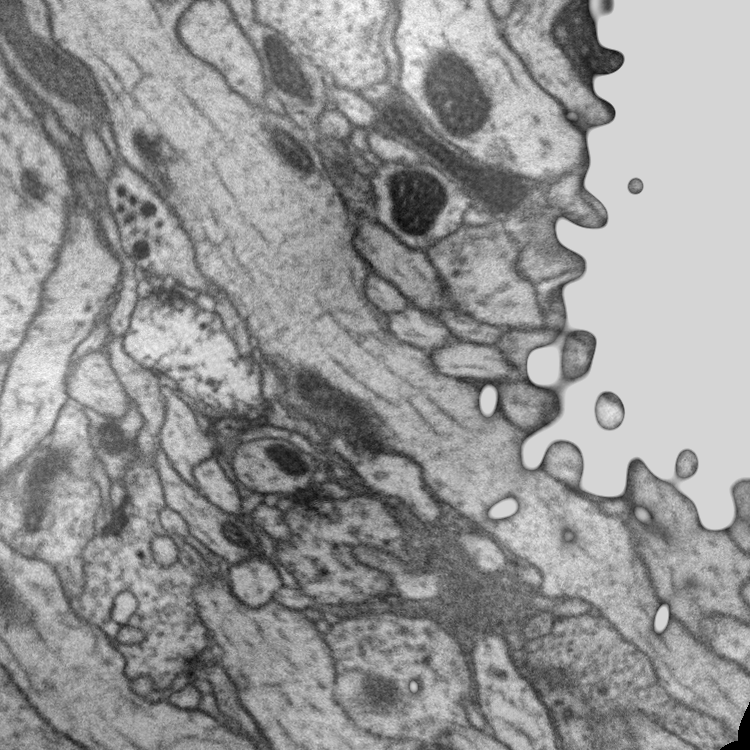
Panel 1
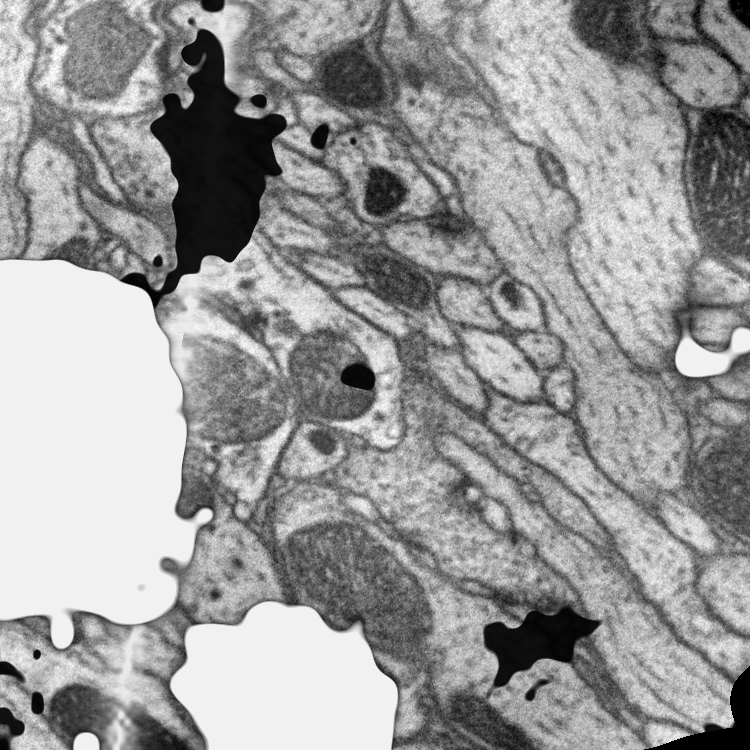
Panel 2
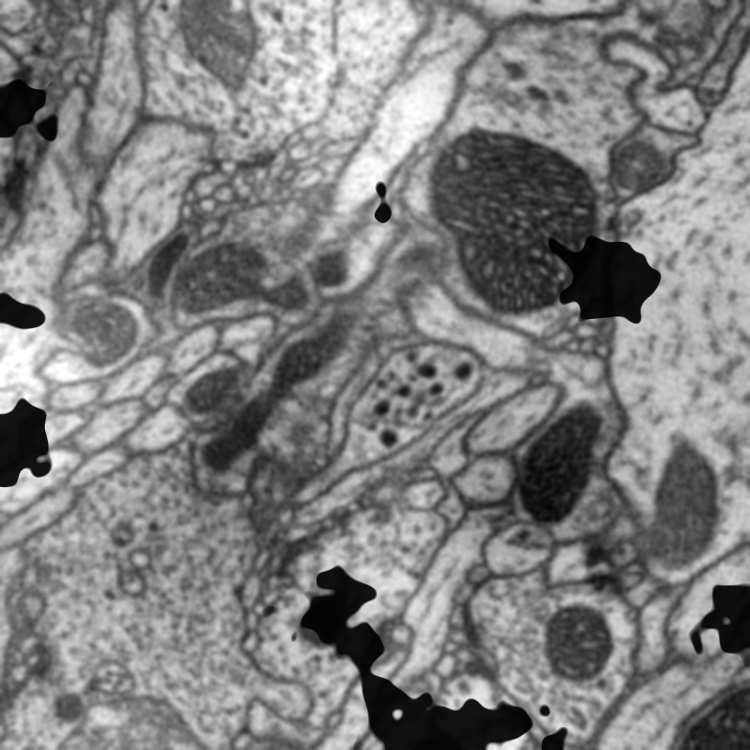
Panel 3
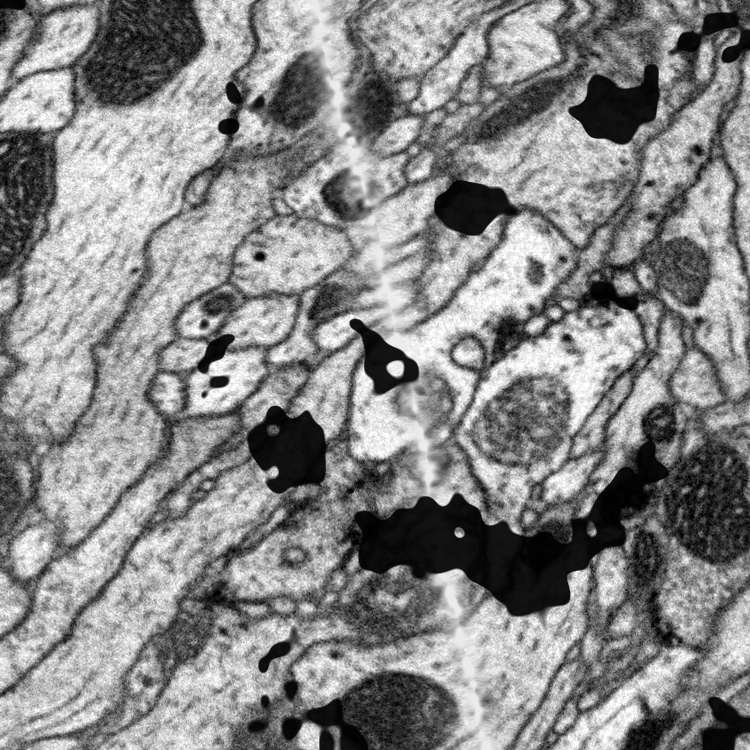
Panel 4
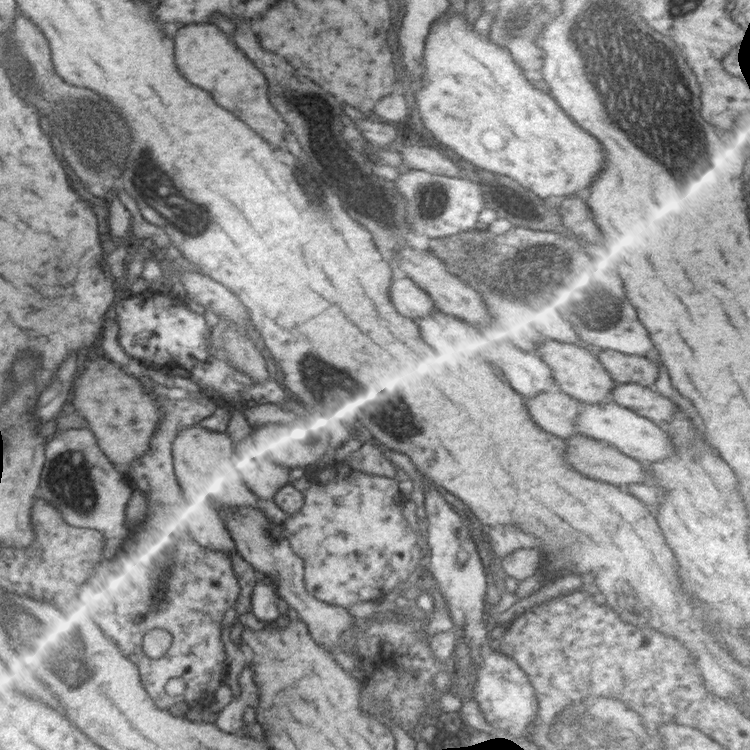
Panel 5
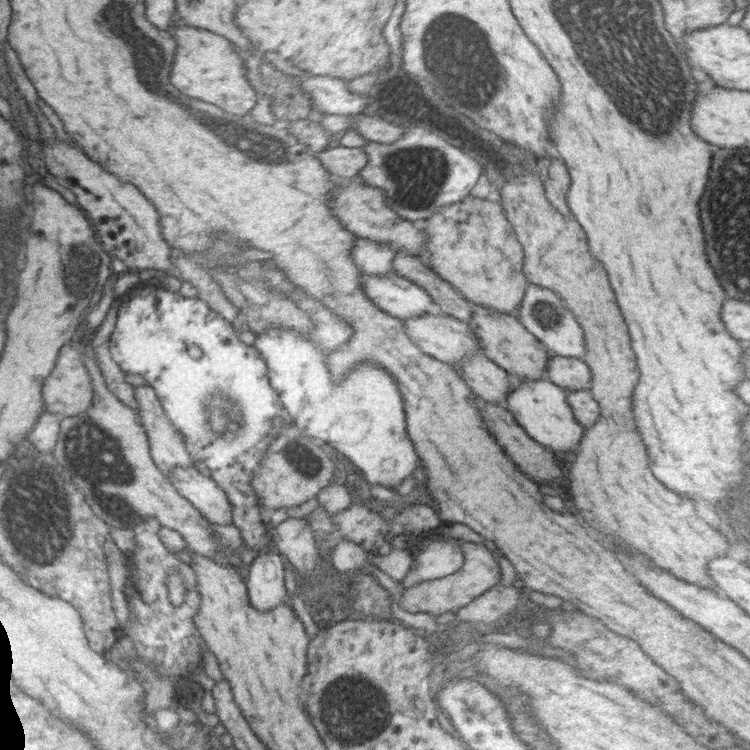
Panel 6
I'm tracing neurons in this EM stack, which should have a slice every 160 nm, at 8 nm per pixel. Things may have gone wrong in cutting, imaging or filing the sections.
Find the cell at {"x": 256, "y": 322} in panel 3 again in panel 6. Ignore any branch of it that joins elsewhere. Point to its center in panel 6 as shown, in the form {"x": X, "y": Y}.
{"x": 375, "y": 259}

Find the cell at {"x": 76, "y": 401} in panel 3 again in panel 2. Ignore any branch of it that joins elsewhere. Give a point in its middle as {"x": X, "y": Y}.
{"x": 545, "y": 350}

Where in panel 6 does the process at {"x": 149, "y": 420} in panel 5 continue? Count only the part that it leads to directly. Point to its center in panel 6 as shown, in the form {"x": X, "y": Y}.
{"x": 67, "y": 390}

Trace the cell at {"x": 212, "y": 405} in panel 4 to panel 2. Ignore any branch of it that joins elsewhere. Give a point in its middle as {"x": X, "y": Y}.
{"x": 492, "y": 356}

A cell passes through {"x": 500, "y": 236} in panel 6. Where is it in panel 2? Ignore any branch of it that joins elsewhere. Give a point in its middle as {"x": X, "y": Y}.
{"x": 451, "y": 246}

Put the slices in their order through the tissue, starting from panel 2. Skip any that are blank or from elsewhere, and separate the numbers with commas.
2, 4, 6, 1, 5, 3

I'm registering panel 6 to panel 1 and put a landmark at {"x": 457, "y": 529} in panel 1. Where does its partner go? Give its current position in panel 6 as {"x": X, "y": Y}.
{"x": 437, "y": 526}

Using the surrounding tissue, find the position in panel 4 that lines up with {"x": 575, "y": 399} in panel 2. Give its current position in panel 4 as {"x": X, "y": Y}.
{"x": 169, "y": 400}

